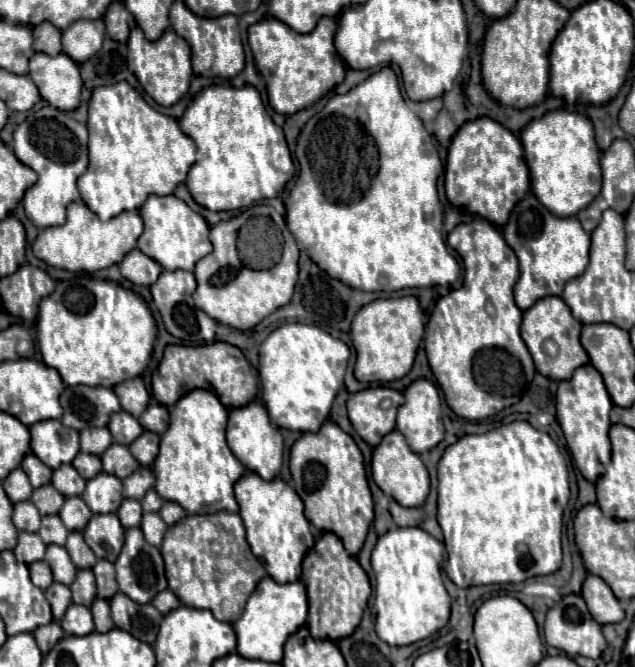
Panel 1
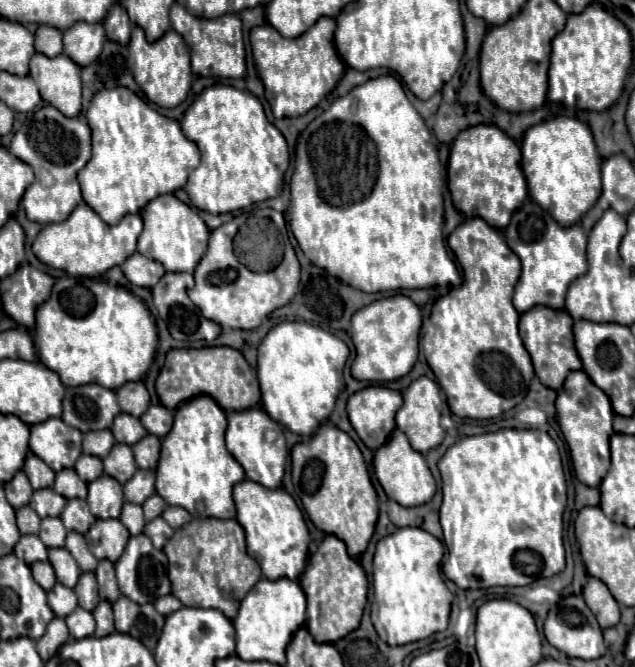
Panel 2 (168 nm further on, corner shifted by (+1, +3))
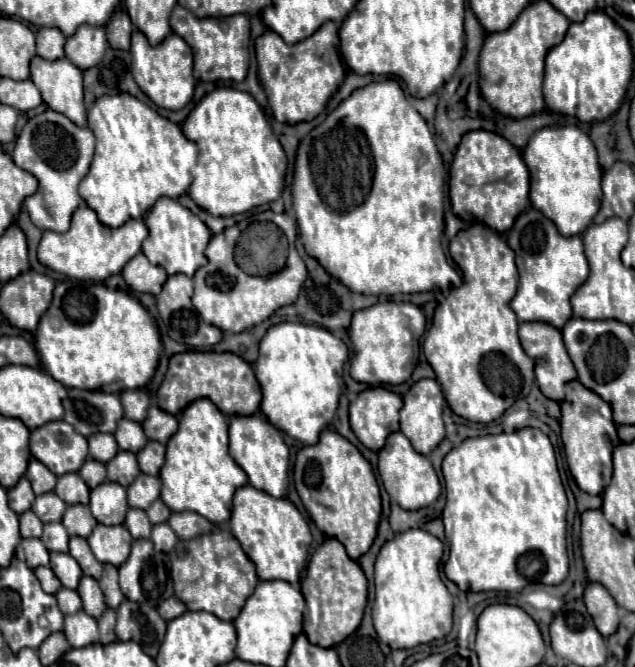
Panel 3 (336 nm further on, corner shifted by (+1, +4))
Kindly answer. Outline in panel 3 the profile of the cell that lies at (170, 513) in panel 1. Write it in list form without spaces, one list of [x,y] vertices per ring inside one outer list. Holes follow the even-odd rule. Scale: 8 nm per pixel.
[[[192,511],[172,513],[170,519],[168,519],[168,525],[174,529],[174,533],[180,539],[192,539],[192,537],[196,537],[200,533],[206,533],[206,531],[214,531],[216,529],[208,519],[204,519],[198,513],[192,513]]]

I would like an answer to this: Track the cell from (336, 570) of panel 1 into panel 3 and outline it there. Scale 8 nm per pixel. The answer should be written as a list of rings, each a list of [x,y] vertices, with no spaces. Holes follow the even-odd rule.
[[[328,539],[314,551],[301,586],[306,603],[303,633],[310,643],[320,647],[334,647],[360,627],[367,604],[367,578],[360,565],[346,555],[346,549],[338,539]],[[306,583],[310,583],[310,587]]]

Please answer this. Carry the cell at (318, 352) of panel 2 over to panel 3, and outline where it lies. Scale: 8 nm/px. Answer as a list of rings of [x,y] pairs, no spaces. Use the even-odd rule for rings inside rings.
[[[306,323],[272,325],[260,341],[260,357],[254,369],[264,395],[260,405],[262,413],[290,437],[306,445],[316,443],[320,431],[336,413],[346,357],[348,347],[344,341],[324,327]]]

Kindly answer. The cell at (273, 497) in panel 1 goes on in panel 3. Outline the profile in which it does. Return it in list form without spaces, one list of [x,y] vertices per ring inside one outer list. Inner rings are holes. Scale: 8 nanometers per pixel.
[[[244,485],[234,495],[230,527],[244,553],[254,561],[260,579],[282,579],[298,585],[300,571],[308,563],[306,541],[312,541],[312,535],[306,519],[290,499],[272,499],[272,495],[264,495],[264,491],[256,491],[252,485]]]

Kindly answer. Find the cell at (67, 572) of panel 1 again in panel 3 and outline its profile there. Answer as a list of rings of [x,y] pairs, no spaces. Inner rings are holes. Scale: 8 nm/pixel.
[[[52,551],[50,553],[50,567],[52,567],[52,571],[56,571],[56,577],[60,579],[60,583],[64,587],[68,587],[68,589],[78,587],[82,571],[80,571],[80,565],[76,563],[76,559],[72,559],[72,555]]]

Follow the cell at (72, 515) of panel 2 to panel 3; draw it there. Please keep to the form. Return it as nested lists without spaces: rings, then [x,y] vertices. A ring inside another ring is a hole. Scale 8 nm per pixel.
[[[68,505],[66,513],[62,517],[62,525],[66,527],[68,535],[80,535],[88,537],[92,529],[96,527],[96,519],[92,517],[88,505]]]

